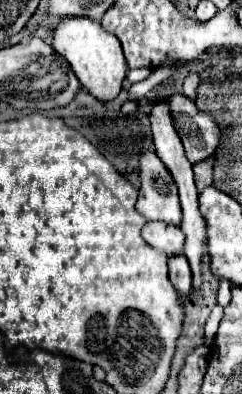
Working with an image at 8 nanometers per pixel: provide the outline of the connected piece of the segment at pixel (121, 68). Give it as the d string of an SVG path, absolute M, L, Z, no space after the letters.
M62 17L52 31L52 47L64 59L68 59L82 87L98 101L112 101L120 93L122 81L128 73L128 65L124 63L120 41L112 33L108 33L98 21L90 17Z

